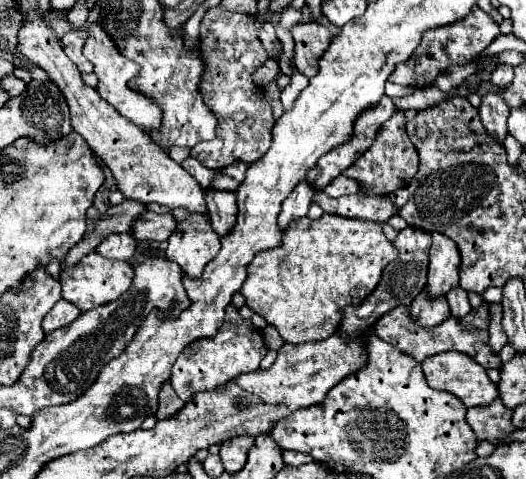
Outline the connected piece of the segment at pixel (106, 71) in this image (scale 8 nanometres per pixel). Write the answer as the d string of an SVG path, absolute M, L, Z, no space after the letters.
M94 21L90 23L88 27L88 41L86 41L86 47L84 47L84 57L88 61L94 63L94 73L98 75L98 93L102 95L102 99L106 99L120 115L124 115L128 121L136 123L138 127L144 127L144 129L158 129L160 127L160 117L162 117L162 111L158 105L150 103L150 99L146 99L144 95L132 91L128 87L130 79L138 75L140 67L138 63L126 59L122 53L118 53L118 47L114 47L114 41L110 39L110 35L106 35L106 27L102 27L102 23Z

